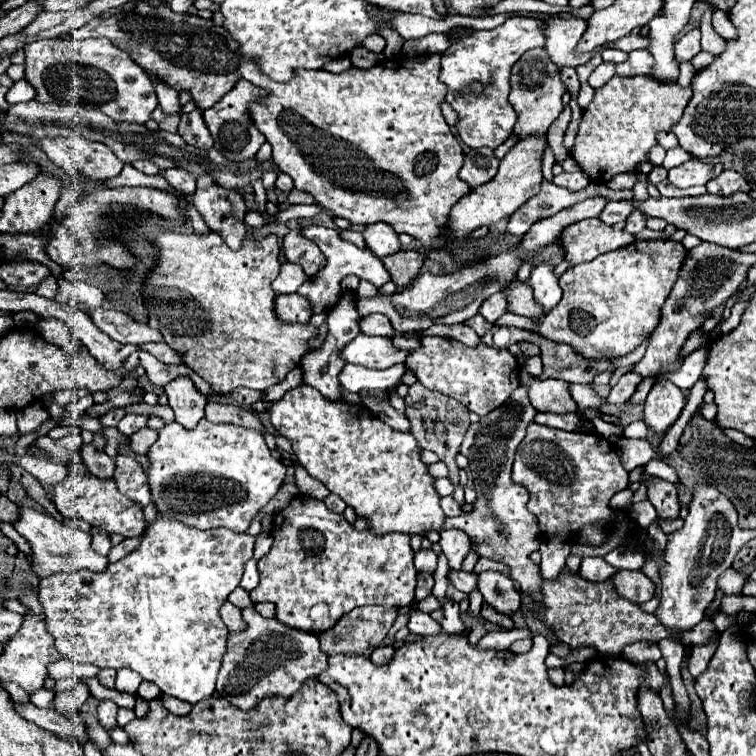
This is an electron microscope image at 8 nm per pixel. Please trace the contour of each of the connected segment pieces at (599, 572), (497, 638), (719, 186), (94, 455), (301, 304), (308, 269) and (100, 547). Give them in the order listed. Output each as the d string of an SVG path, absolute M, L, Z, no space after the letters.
M587 556L583 558L581 562L581 576L585 576L587 580L595 580L595 582L603 582L603 580L609 580L617 568L611 566L609 562L605 562L603 558L599 556Z
M495 630L495 632L489 632L487 636L483 636L477 646L481 650L507 650L519 638L531 638L531 632L529 630L511 630L511 632Z
M723 170L713 182L707 182L707 192L719 194L719 196L729 196L735 192L749 192L751 186L749 182L735 170Z
M92 443L82 445L81 460L89 468L89 472L99 476L99 478L111 478L111 476L114 476L114 461L104 452L98 452Z
M281 294L275 300L275 312L283 322L309 322L313 316L311 304L301 294Z
M291 230L283 240L283 254L289 262L299 264L311 278L325 266L325 256L315 242L309 242L299 230Z
M95 532L93 534L93 550L97 550L97 552L101 552L103 556L107 556L109 554L109 548L111 548L111 542L109 542L109 536L107 534L101 534L101 532Z

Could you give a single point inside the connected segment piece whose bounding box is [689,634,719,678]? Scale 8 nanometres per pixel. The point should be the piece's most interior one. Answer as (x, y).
(701, 654)

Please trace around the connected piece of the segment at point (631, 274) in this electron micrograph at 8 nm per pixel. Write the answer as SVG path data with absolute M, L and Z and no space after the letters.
M635 240L633 244L607 252L591 262L575 264L561 276L563 296L545 318L533 322L505 312L495 326L535 330L553 342L573 346L585 358L619 358L635 350L659 324L661 306L677 282L687 250L673 240Z

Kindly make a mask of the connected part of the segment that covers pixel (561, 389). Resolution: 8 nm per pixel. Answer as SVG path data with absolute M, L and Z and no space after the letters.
M521 372L521 382L529 382L529 400L537 410L549 412L575 412L577 404L569 394L569 384L563 380L537 380L527 372Z

